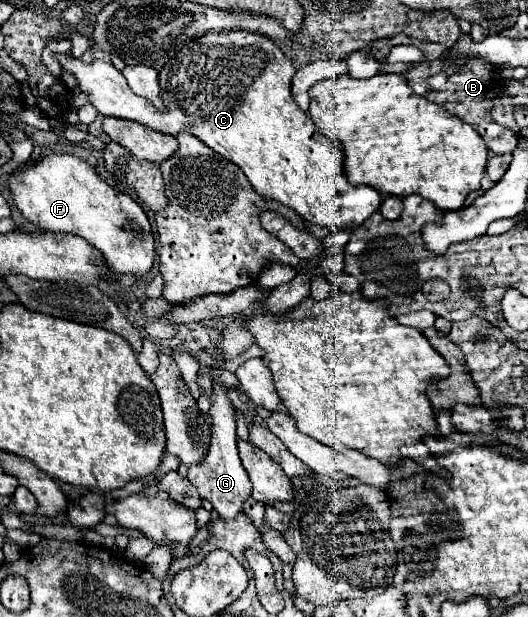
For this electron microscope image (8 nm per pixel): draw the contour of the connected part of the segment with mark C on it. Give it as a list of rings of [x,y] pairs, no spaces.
[[[222,31],[206,33],[200,39],[194,39],[188,45],[184,45],[162,67],[158,75],[162,101],[168,113],[148,113],[148,99],[134,95],[124,75],[110,61],[96,59],[90,65],[86,65],[80,59],[74,59],[72,55],[58,55],[58,61],[62,67],[76,75],[78,87],[90,97],[90,103],[100,111],[100,115],[130,119],[172,137],[176,137],[182,131],[188,131],[190,135],[198,137],[204,145],[208,145],[212,151],[238,165],[258,195],[290,207],[312,225],[328,227],[330,231],[356,229],[382,205],[382,195],[376,189],[364,185],[354,187],[348,183],[340,147],[334,145],[330,139],[322,137],[322,133],[318,133],[310,117],[292,99],[290,81],[296,69],[292,67],[290,59],[278,49],[278,45],[268,37],[248,31]]]

